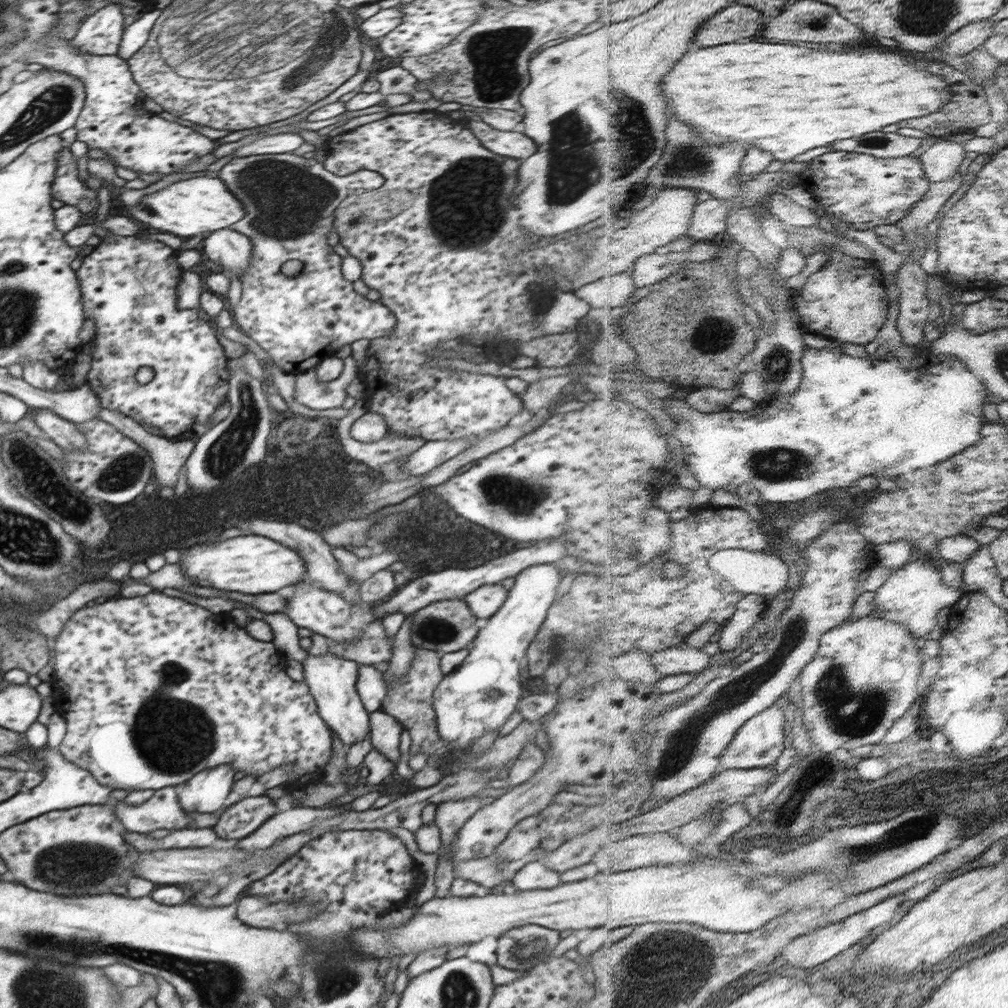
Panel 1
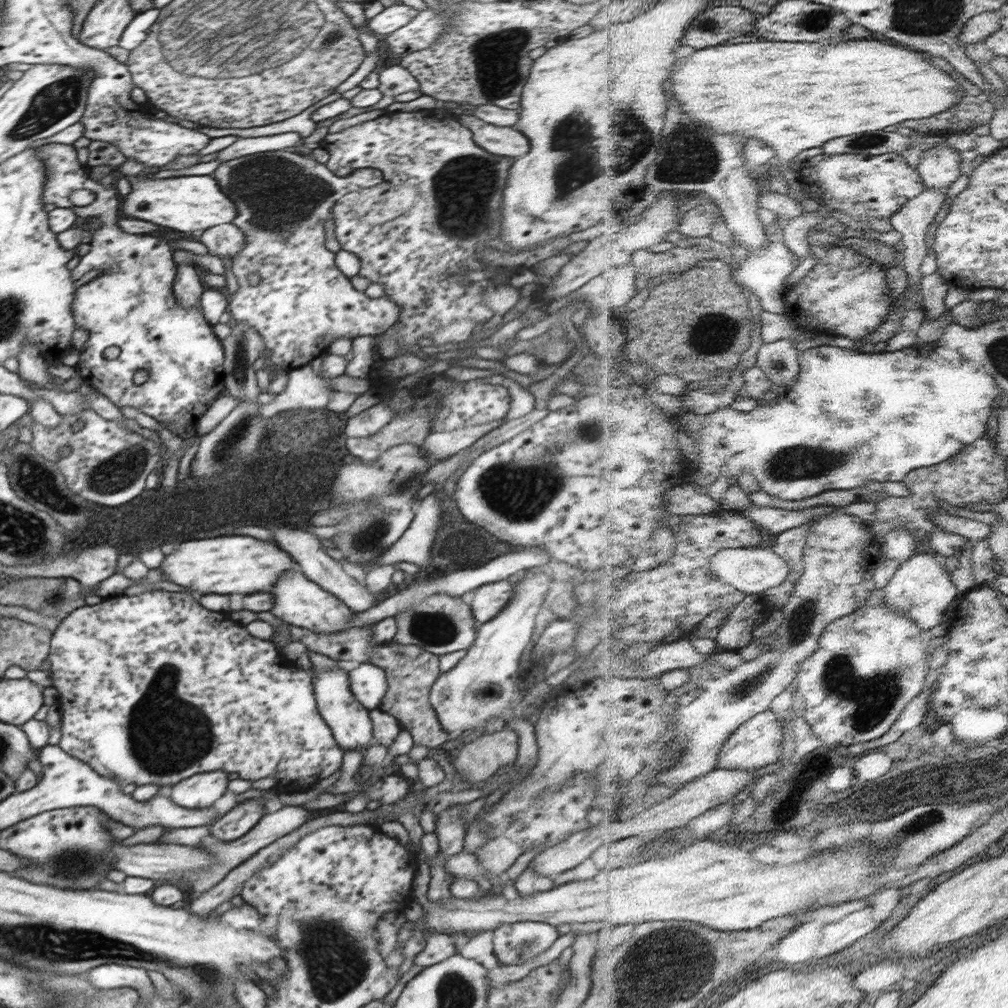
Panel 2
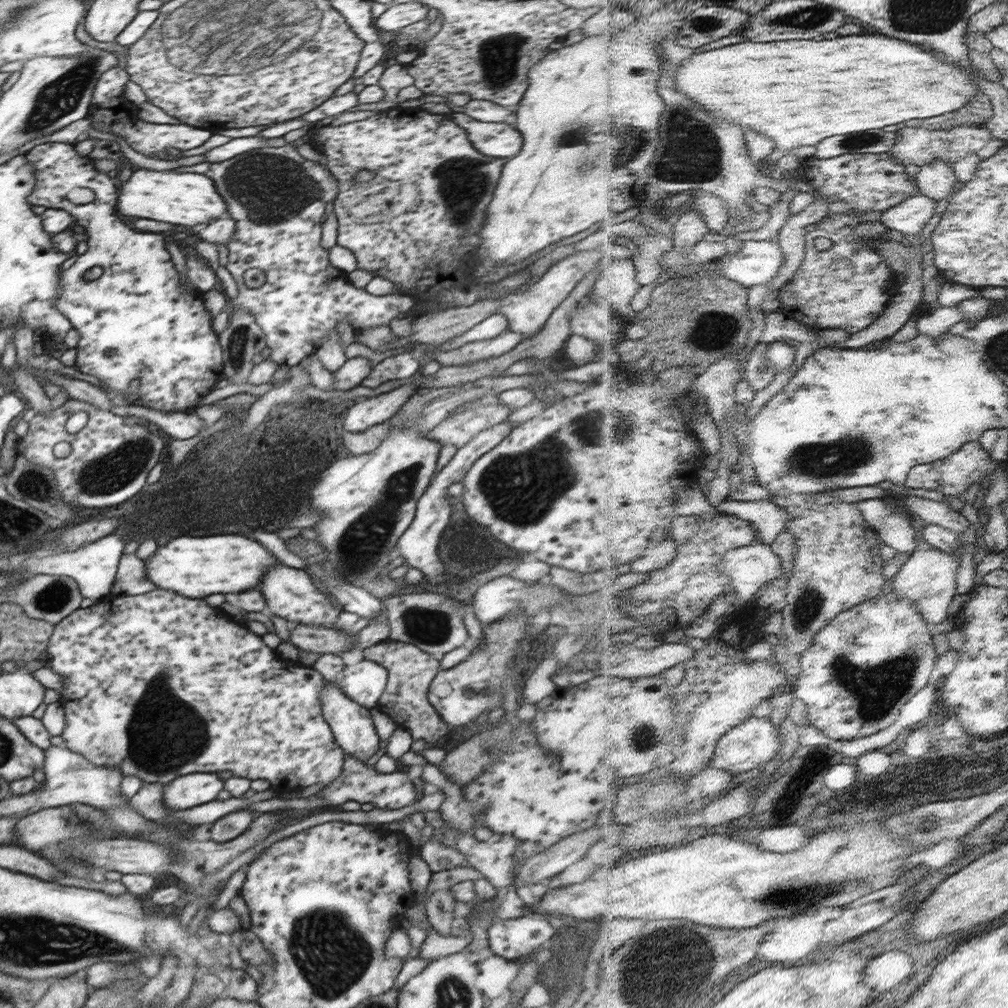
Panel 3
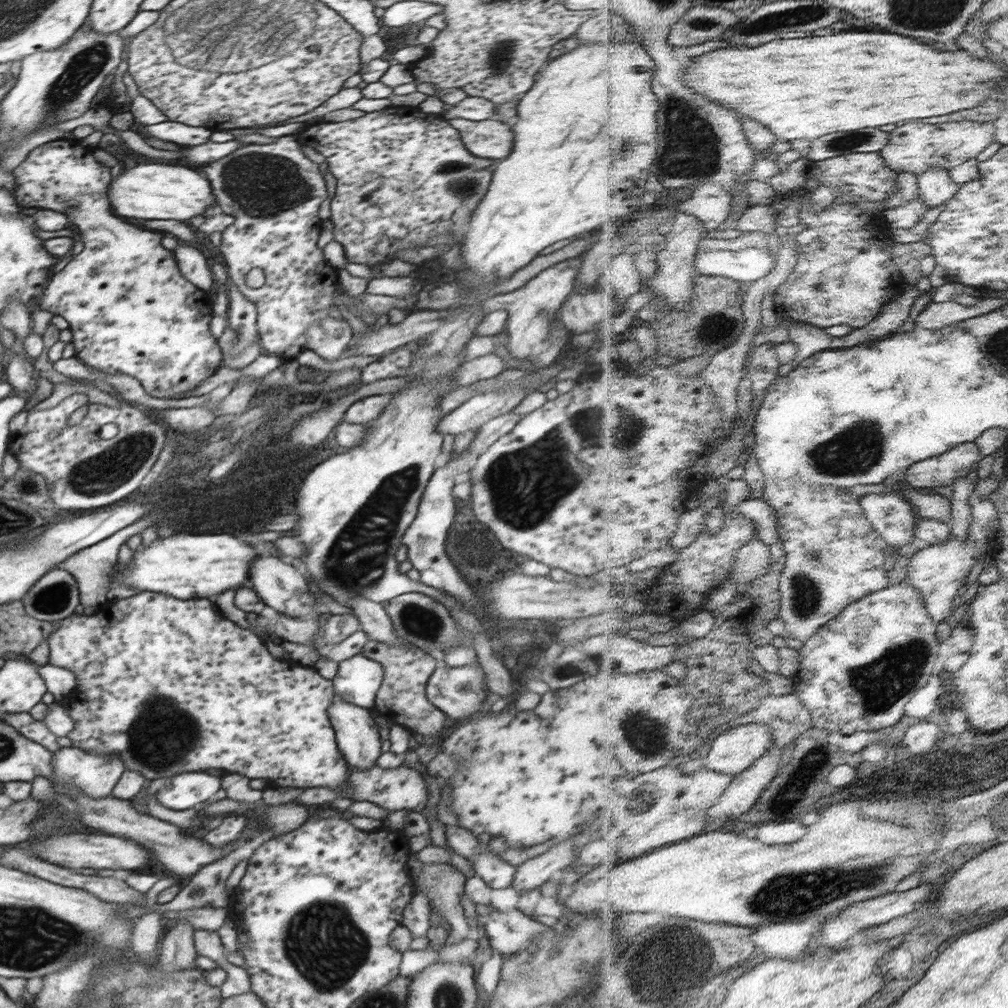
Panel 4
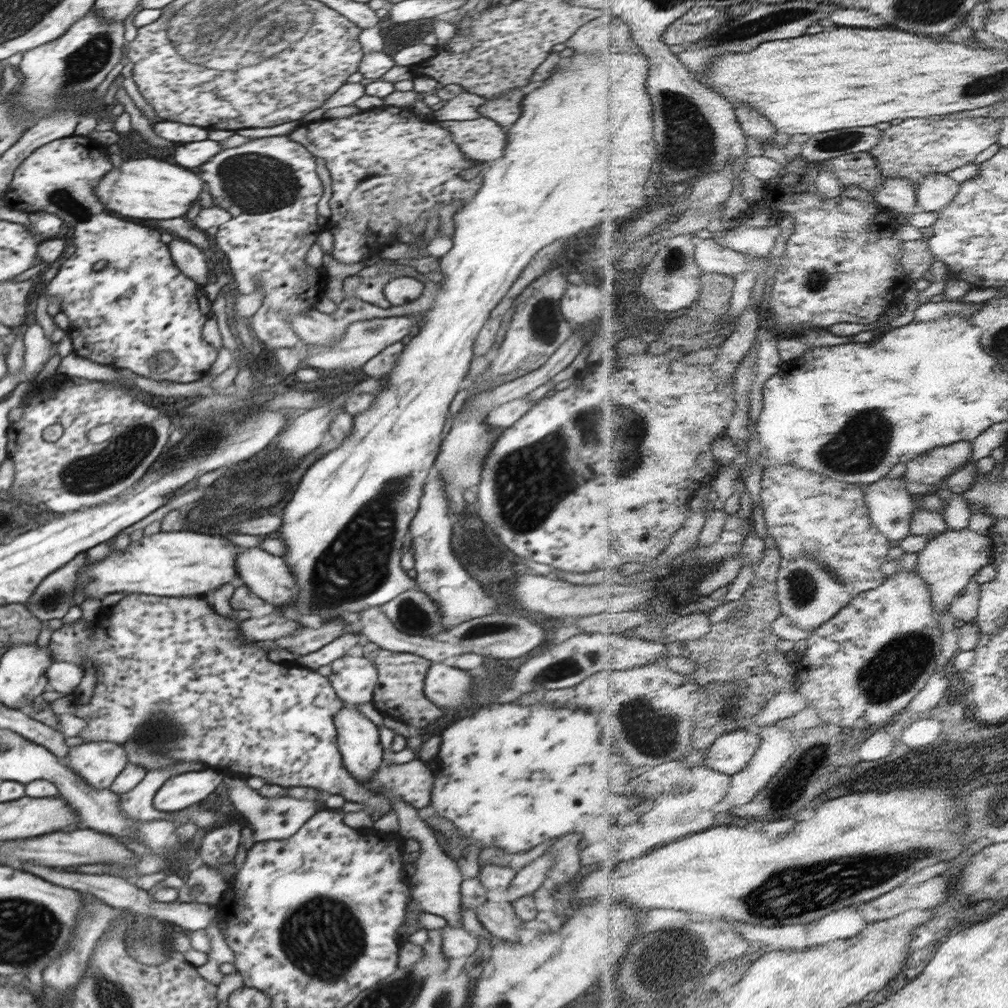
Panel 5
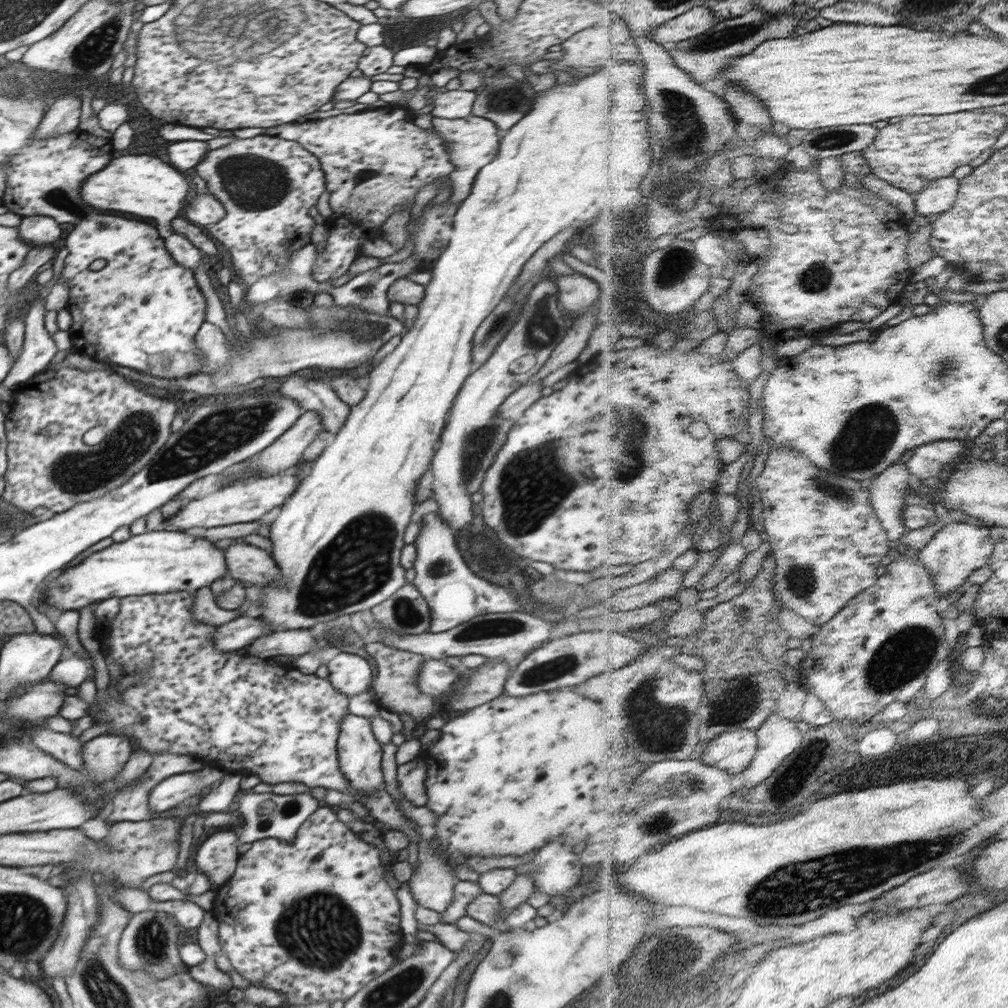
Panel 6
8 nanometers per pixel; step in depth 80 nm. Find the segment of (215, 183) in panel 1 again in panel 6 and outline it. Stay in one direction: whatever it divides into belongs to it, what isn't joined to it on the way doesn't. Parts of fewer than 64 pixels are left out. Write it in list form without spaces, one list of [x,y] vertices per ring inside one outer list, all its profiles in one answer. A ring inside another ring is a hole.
[[[122,156],[112,160],[104,170],[96,172],[86,179],[82,186],[82,198],[100,210],[120,210],[124,214],[134,214],[142,218],[154,218],[158,222],[158,230],[164,234],[172,234],[170,220],[178,216],[178,212],[186,206],[186,198],[190,194],[190,182],[182,171],[172,168],[154,156]]]

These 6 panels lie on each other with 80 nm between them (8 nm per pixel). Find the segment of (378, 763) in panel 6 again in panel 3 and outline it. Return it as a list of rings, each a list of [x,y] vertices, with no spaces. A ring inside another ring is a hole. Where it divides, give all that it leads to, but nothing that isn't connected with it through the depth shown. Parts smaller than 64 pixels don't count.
[[[326,681],[321,690],[321,705],[324,720],[330,725],[336,744],[346,756],[359,758],[366,763],[368,758],[378,751],[381,739],[375,731],[371,710],[354,702],[339,685],[339,681]]]

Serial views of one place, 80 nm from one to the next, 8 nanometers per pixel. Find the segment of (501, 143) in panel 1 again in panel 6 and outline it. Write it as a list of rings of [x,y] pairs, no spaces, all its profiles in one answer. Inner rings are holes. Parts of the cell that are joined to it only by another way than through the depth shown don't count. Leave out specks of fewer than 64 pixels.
[[[434,113],[432,117],[434,132],[442,138],[442,143],[447,146],[451,163],[454,163],[454,172],[449,174],[453,184],[451,202],[462,202],[471,193],[473,182],[480,169],[498,154],[500,146],[500,136],[498,136],[497,126],[488,119],[481,116],[470,115],[466,118],[450,119],[447,115]]]

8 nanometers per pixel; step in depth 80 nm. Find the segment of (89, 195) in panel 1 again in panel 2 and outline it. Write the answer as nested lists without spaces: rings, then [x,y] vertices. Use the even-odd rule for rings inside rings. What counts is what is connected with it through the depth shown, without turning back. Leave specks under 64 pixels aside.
[[[48,143],[39,147],[40,158],[46,165],[46,182],[43,188],[43,203],[56,204],[58,208],[74,208],[80,218],[98,216],[102,222],[102,228],[92,232],[94,238],[89,242],[90,251],[79,258],[76,267],[70,271],[74,280],[82,278],[92,270],[101,270],[97,278],[86,282],[75,290],[73,302],[73,315],[76,328],[88,330],[90,337],[85,342],[79,354],[77,366],[86,384],[91,385],[100,394],[103,394],[117,407],[130,406],[136,408],[148,416],[152,416],[159,423],[167,424],[169,428],[183,428],[183,426],[195,426],[197,420],[208,410],[213,401],[219,397],[224,386],[224,347],[221,340],[212,331],[212,325],[203,315],[203,309],[197,306],[184,308],[177,303],[172,285],[176,279],[177,264],[174,262],[172,252],[175,247],[164,238],[158,240],[154,234],[142,234],[142,236],[128,236],[122,238],[124,232],[116,226],[118,222],[118,198],[114,188],[104,187],[99,181],[90,179],[90,168],[83,166],[77,157],[77,150],[73,145],[60,143]],[[74,190],[92,190],[95,194],[93,203],[87,206],[74,206],[69,200]],[[114,242],[114,250],[108,250],[106,244]],[[166,252],[166,254],[164,254]],[[140,270],[140,272],[138,272]],[[134,272],[142,274],[134,282]],[[108,346],[118,346],[120,354],[113,360],[104,357],[104,350]],[[138,370],[148,370],[149,377],[141,385],[136,385],[132,377]]]

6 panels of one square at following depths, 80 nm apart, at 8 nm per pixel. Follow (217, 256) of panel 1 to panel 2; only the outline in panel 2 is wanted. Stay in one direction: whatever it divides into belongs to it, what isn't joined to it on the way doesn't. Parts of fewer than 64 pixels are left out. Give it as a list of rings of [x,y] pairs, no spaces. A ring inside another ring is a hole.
[[[231,222],[206,229],[200,236],[200,242],[207,246],[210,255],[221,259],[232,259],[245,248],[243,232]]]

